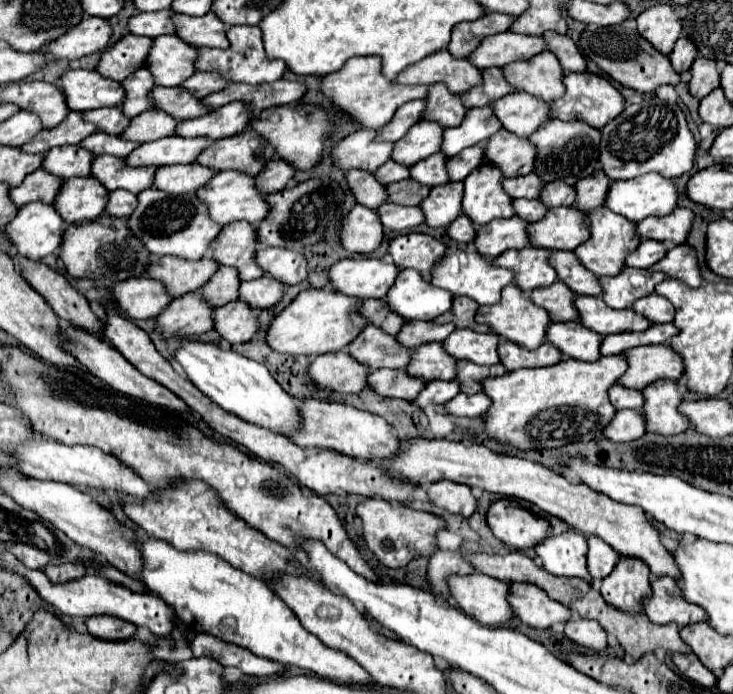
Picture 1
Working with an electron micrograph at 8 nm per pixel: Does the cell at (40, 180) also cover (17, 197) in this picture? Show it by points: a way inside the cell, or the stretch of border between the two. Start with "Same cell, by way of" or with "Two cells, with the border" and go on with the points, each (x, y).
Same cell, by way of (29, 186)

